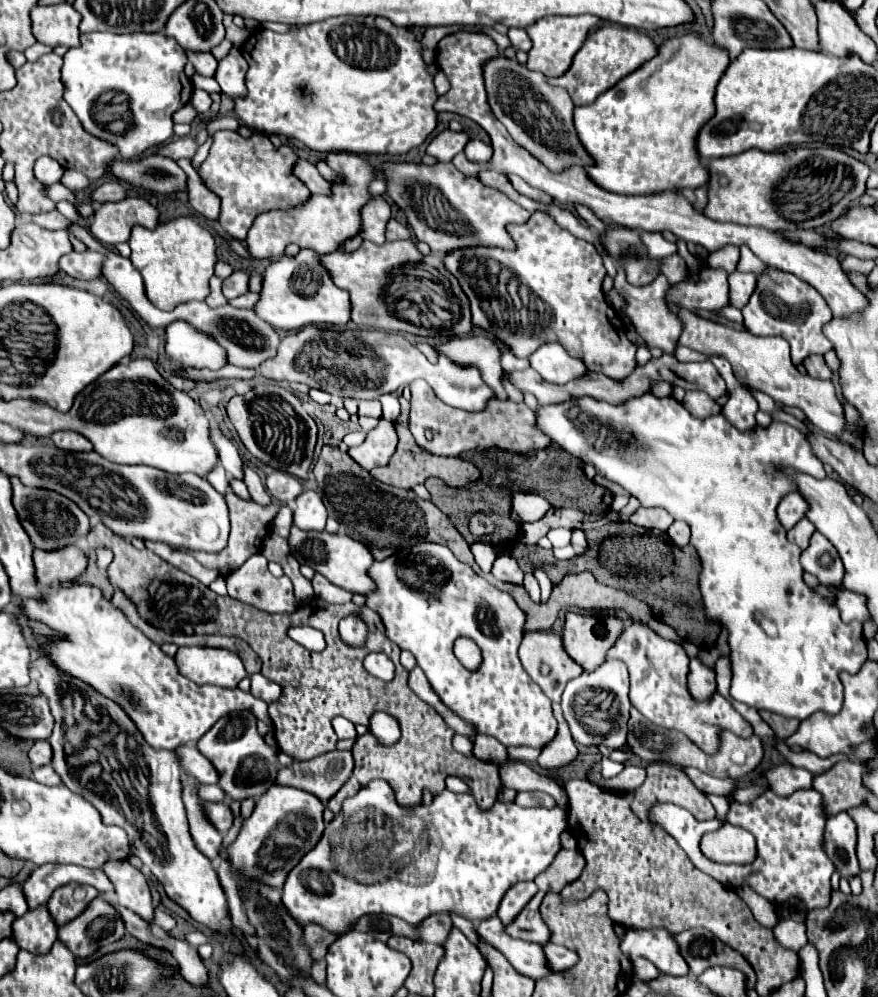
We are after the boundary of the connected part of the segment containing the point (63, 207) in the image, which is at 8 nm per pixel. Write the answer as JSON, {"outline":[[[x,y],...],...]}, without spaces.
{"outline":[[[61,201],[56,203],[56,209],[72,222],[77,222],[81,217],[75,207],[67,201]]]}

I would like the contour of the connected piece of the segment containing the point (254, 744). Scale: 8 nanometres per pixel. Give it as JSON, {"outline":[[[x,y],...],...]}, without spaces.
{"outline":[[[241,711],[239,715],[221,717],[197,743],[199,751],[217,767],[221,773],[219,785],[227,793],[229,799],[247,799],[263,795],[277,777],[279,771],[279,749],[265,743],[263,735],[257,731],[257,719],[249,711]]]}

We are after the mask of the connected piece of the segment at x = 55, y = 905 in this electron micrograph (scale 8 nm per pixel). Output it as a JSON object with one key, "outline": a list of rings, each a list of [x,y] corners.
{"outline":[[[69,883],[69,885],[65,885],[65,887],[61,887],[61,889],[57,889],[53,893],[53,897],[49,899],[47,907],[49,907],[49,913],[53,915],[55,923],[59,927],[63,927],[65,923],[69,923],[77,915],[81,915],[85,911],[85,907],[97,895],[99,895],[99,891],[95,887],[79,885],[79,883]]]}

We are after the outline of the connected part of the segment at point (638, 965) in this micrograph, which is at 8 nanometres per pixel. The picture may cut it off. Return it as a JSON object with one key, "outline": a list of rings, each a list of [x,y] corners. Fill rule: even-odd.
{"outline":[[[635,959],[633,961],[633,969],[635,969],[633,975],[639,977],[639,979],[643,979],[643,981],[649,981],[649,979],[653,979],[653,977],[659,975],[657,967],[653,967],[653,963],[649,963],[647,959]]]}

